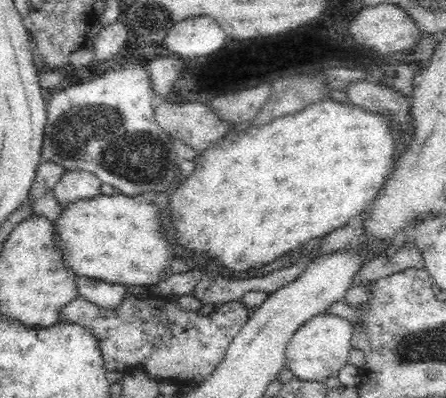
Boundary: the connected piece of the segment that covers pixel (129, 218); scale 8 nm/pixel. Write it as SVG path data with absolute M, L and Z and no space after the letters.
M99 195L89 200L77 200L63 208L61 215L52 223L56 248L60 250L63 263L77 277L105 281L127 286L149 286L163 281L171 272L166 267L173 260L169 251L167 236L163 234L163 226L159 224L161 212L157 205L148 199L147 195L113 196Z

